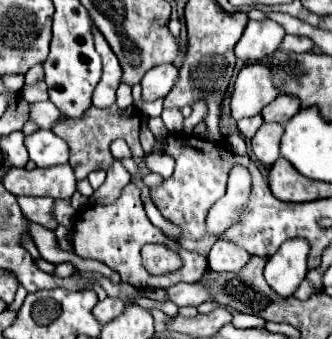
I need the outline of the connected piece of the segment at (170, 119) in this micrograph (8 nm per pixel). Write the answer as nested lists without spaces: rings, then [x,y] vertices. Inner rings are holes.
[[[163,108],[163,114],[161,114],[163,122],[165,122],[165,128],[169,132],[181,132],[183,128],[183,116],[181,116],[181,110],[179,108]]]

